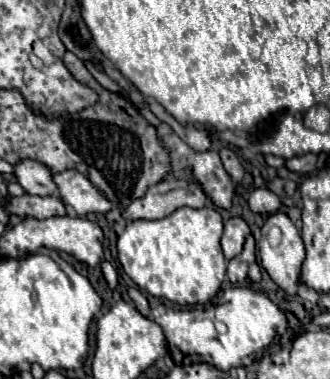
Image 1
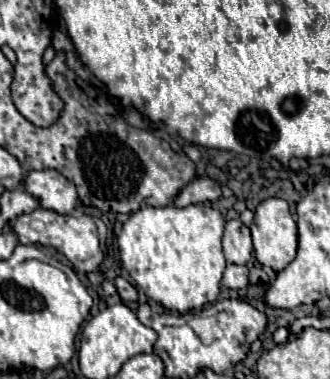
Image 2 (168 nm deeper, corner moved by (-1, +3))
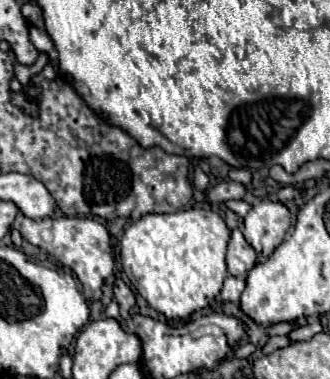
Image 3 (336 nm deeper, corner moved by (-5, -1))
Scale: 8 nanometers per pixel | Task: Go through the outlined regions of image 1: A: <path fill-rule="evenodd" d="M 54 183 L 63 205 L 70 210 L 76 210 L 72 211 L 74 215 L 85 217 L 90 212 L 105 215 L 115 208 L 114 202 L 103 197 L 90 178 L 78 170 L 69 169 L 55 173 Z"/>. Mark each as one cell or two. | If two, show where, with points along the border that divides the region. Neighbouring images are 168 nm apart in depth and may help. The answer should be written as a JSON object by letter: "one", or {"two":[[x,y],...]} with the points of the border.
{"A":"one"}

